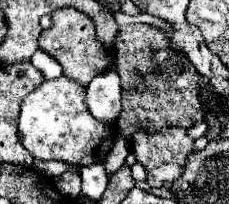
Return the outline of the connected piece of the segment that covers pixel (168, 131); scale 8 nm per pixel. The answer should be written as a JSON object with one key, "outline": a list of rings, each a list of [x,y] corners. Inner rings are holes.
{"outline":[[[165,126],[157,132],[147,132],[145,128],[139,128],[131,140],[131,152],[135,154],[137,162],[145,168],[147,172],[147,184],[151,188],[169,188],[177,178],[181,178],[185,160],[191,152],[195,152],[195,140],[187,134],[185,128],[177,128],[177,126]]]}

